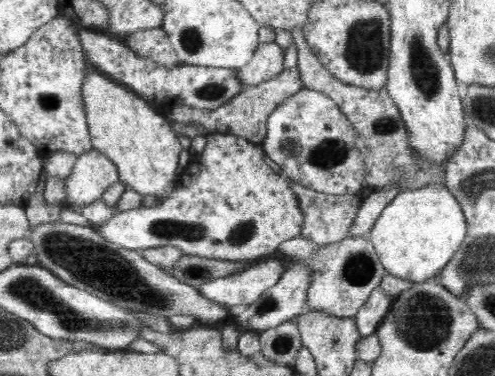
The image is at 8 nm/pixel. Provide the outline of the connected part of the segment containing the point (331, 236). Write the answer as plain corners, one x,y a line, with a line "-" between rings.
290,178
287,179
287,182
291,184
295,196
299,199
301,212
305,216
301,237
305,237
319,245
333,244
348,237
348,231
357,217
361,203
356,194
331,195
305,187

